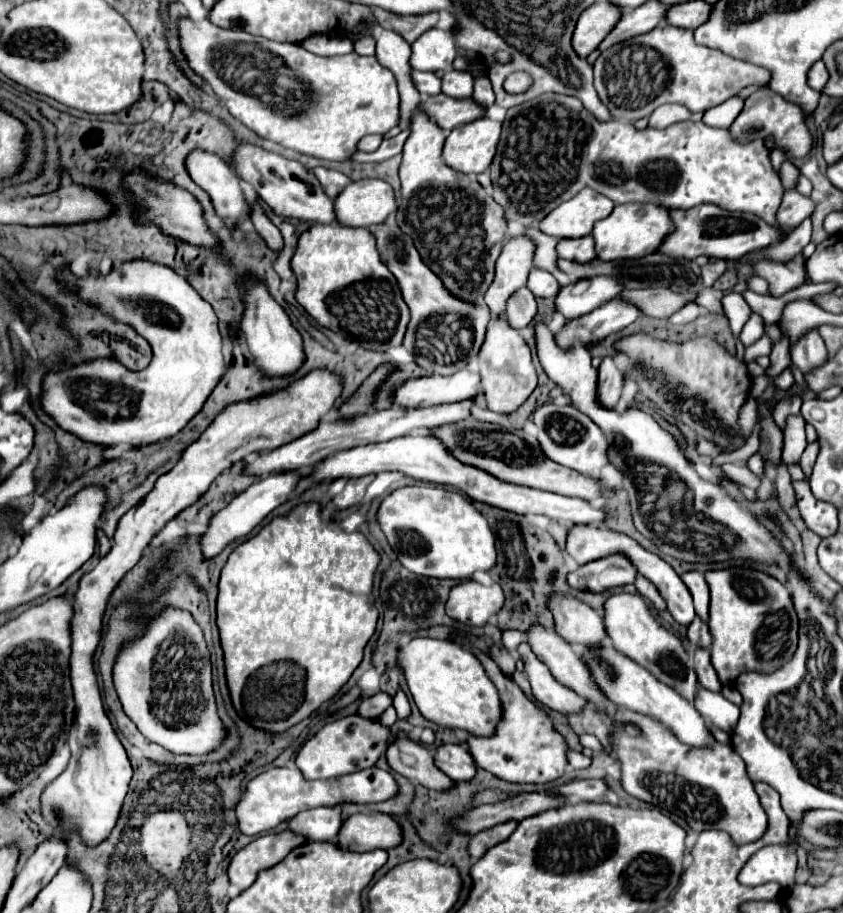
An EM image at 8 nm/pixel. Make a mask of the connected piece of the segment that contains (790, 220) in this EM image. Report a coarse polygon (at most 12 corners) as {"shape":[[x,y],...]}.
{"shape":[[786,190],[778,224],[796,228],[814,212],[814,202]]}

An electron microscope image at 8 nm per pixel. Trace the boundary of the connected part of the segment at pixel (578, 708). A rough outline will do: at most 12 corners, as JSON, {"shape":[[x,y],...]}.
{"shape":[[526,642],[516,650],[532,694],[564,716],[584,712],[586,698],[560,684]]}

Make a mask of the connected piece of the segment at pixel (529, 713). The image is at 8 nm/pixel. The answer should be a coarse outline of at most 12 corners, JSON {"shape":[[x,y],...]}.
{"shape":[[482,662],[502,702],[492,736],[468,736],[476,766],[516,784],[558,780],[568,746],[552,720]]}

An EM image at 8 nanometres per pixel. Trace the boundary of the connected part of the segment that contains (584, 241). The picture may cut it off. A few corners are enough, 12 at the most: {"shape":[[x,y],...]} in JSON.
{"shape":[[564,238],[558,256],[570,262],[588,264],[596,260],[594,240]]}

